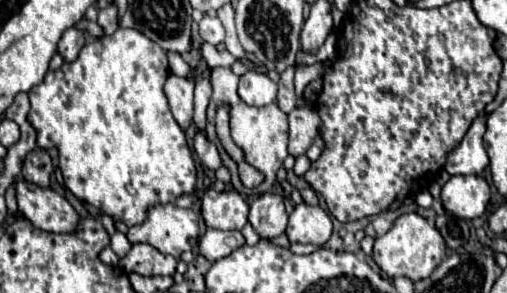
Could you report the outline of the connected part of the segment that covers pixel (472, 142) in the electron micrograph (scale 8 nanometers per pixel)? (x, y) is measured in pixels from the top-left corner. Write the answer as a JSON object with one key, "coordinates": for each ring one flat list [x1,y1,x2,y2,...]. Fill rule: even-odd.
{"coordinates":[[477,116,469,128,469,132,465,134,465,138,461,140,461,144,449,152,445,168,451,176,455,174,481,174,487,164,489,164,489,156,483,144,483,134,485,134,485,116]]}

